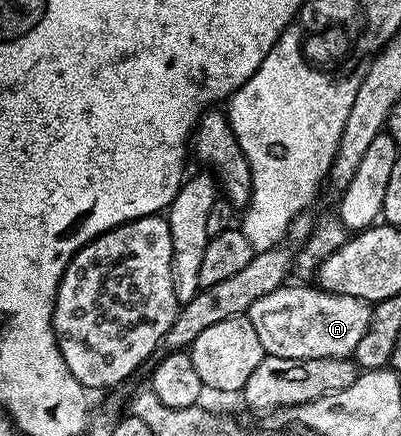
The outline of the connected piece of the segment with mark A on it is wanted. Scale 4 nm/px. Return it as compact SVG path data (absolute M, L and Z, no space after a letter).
M317 285L311 287L277 287L252 305L248 318L260 345L267 355L289 359L349 359L354 354L360 337L368 331L371 304L363 299L337 295L323 291Z

